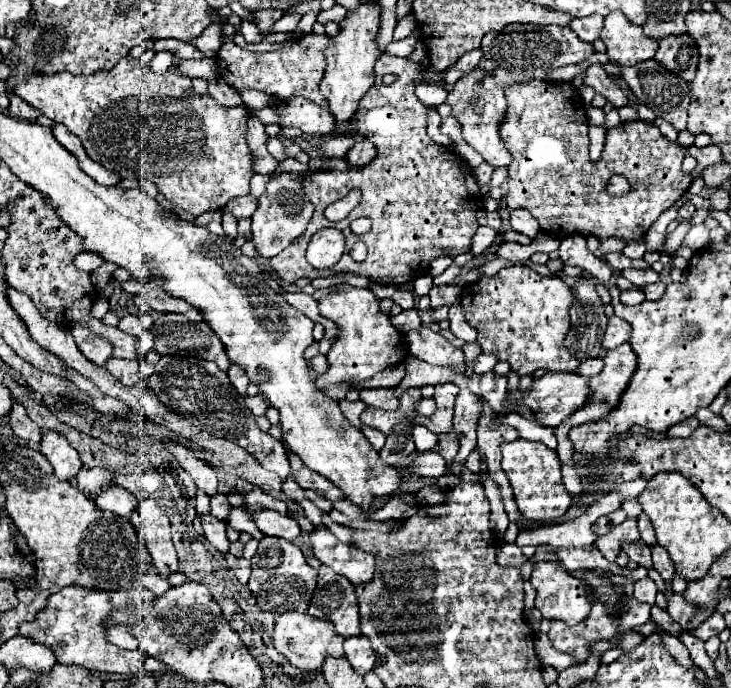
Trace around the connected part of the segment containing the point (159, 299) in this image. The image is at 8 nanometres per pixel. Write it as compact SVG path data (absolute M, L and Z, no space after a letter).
M160 281L146 283L142 287L142 291L134 297L134 303L136 303L136 307L140 307L144 303L158 313L182 313L190 321L202 321L202 315L198 315L198 309L190 309L190 305L186 305L186 301L178 301L178 299L170 297L166 291L162 291Z

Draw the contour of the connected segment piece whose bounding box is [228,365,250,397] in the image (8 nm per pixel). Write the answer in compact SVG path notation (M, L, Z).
M232 365L230 369L228 369L228 377L230 377L230 383L236 387L236 391L242 395L242 397L246 397L246 387L248 387L248 377L246 377L246 373L242 373L242 369L238 369L238 365Z

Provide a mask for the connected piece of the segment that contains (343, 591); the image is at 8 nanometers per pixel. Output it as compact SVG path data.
M326 565L318 569L318 585L312 595L308 615L334 623L336 633L344 639L360 635L360 615L354 585Z

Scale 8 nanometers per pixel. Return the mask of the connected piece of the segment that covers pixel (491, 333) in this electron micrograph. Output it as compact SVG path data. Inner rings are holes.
M518 265L500 269L492 277L482 277L476 283L470 283L462 289L460 307L466 317L466 321L478 331L478 343L484 353L496 355L500 361L508 361L512 365L512 371L522 375L532 375L536 369L548 369L548 371L576 371L580 361L574 359L568 349L564 347L564 339L568 335L570 327L570 311L572 305L572 293L570 287L560 277L540 277L532 269Z

